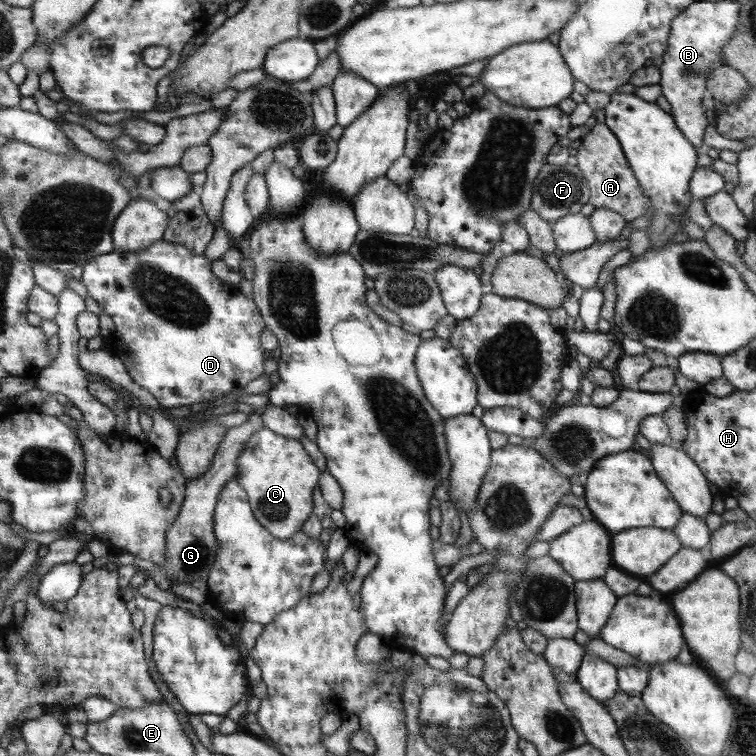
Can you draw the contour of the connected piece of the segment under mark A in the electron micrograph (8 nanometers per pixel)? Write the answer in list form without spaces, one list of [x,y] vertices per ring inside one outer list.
[[[596,122],[589,132],[576,146],[577,168],[587,182],[589,190],[589,204],[594,208],[609,208],[623,216],[624,220],[631,221],[639,216],[651,213],[649,198],[643,194],[633,172],[629,168],[619,141],[605,123]]]

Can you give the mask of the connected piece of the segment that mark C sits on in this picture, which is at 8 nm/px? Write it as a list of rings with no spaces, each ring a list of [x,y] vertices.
[[[261,428],[245,443],[236,461],[236,474],[239,484],[247,494],[248,504],[260,524],[272,535],[285,540],[293,538],[301,524],[307,522],[314,505],[311,504],[311,490],[317,484],[319,470],[309,460],[301,444],[273,434],[267,428]]]

